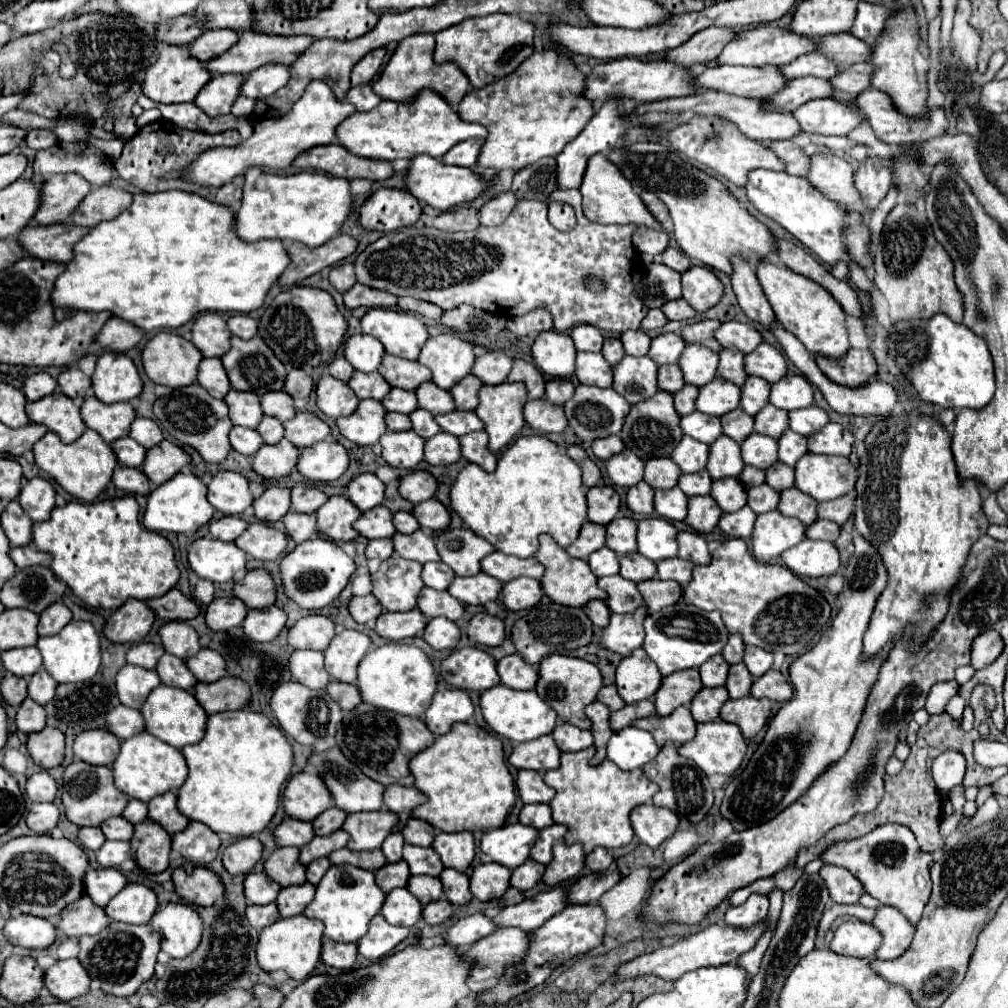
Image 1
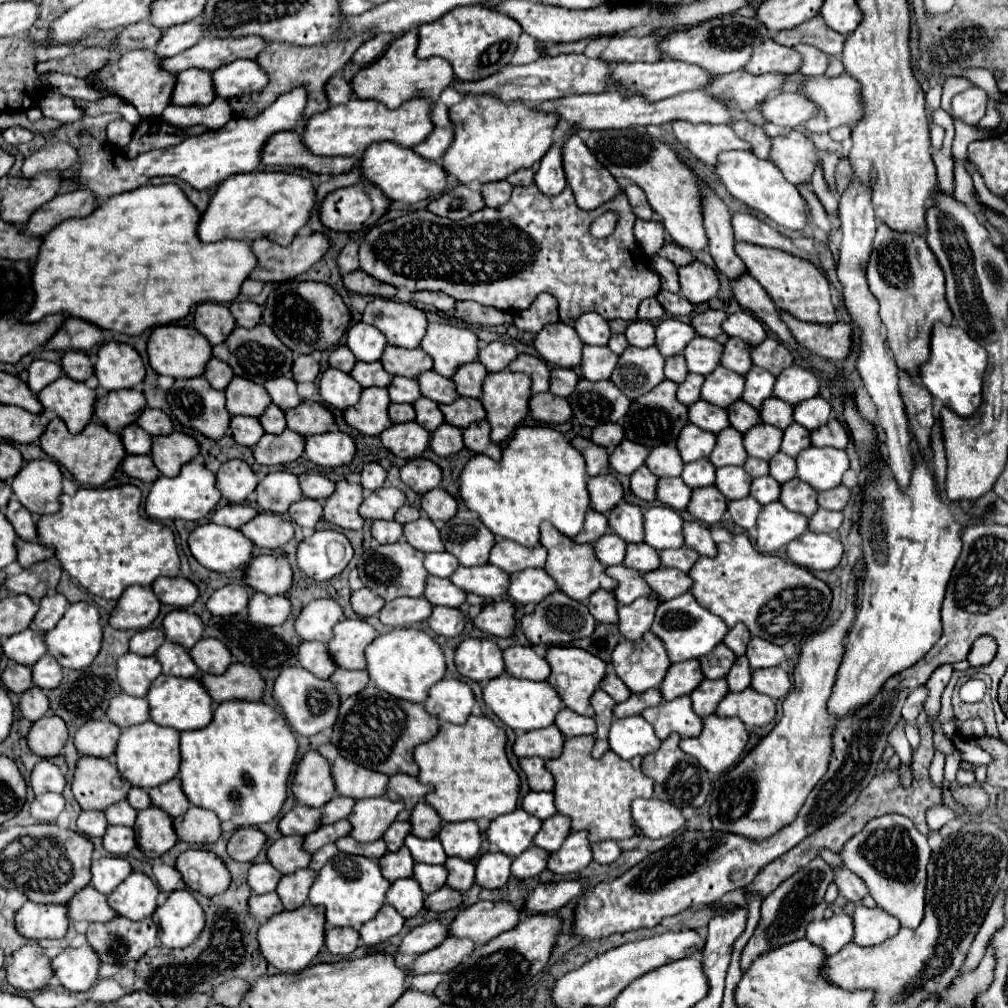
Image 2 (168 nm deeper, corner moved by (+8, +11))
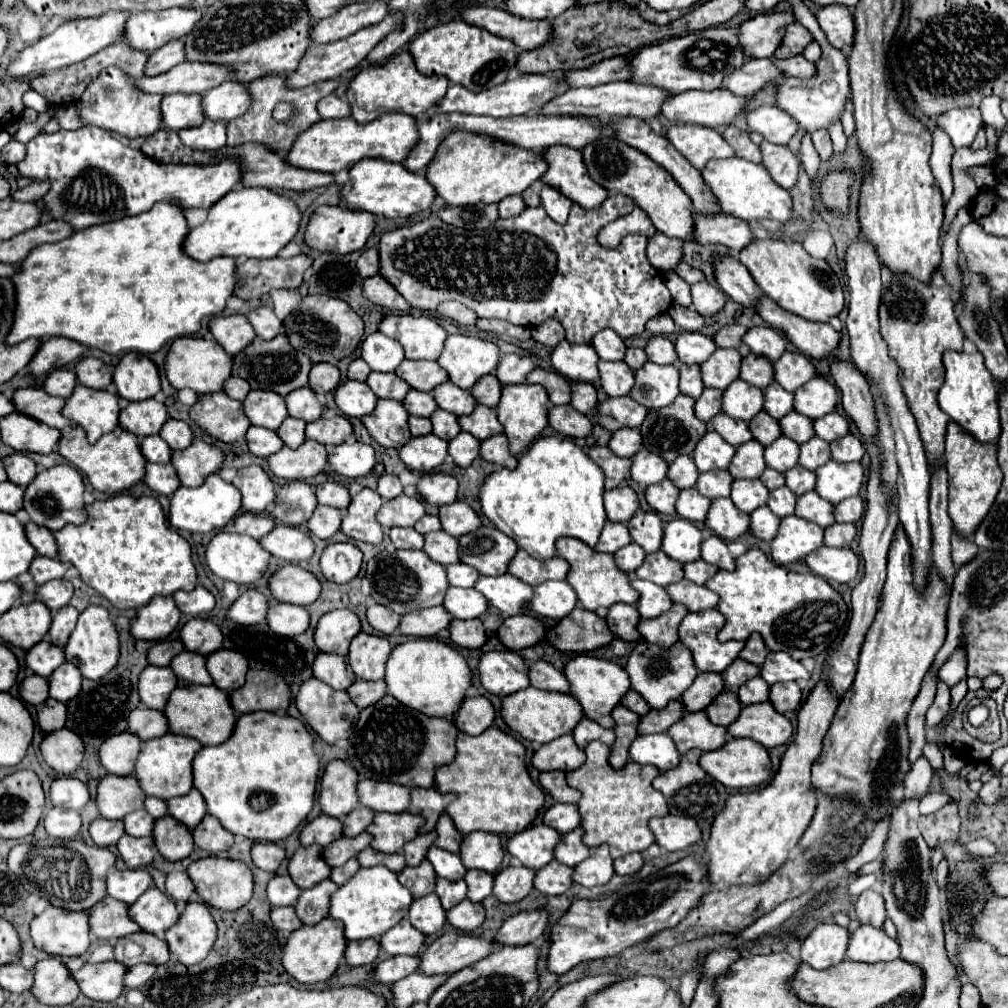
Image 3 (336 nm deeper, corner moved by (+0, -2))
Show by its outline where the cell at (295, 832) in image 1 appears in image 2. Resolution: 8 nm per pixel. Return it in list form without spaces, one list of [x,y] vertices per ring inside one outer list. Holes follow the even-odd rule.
[[[296,804],[288,814],[282,816],[278,826],[284,836],[290,836],[290,834],[306,836],[320,826],[320,816],[322,816],[320,810],[304,806],[304,804]]]

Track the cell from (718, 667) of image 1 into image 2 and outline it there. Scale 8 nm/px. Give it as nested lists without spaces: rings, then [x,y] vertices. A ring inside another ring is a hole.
[[[720,644],[716,652],[710,652],[708,656],[700,658],[706,678],[724,678],[734,662],[736,662],[736,654],[726,644]]]

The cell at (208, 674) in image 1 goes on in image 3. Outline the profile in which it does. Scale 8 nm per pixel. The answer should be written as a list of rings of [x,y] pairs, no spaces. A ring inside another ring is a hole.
[[[218,649],[216,653],[206,657],[206,667],[214,679],[214,685],[230,693],[244,685],[248,659],[240,651]]]

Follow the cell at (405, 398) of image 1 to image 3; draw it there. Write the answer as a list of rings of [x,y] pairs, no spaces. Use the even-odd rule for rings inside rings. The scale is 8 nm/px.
[[[416,389],[408,391],[402,405],[410,415],[420,415],[420,417],[430,417],[432,411],[438,407],[432,393],[424,393],[424,391],[416,391]]]

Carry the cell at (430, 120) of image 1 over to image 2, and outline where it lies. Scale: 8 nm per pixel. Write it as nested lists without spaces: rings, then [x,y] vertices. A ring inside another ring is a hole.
[[[352,98],[346,104],[330,106],[326,112],[310,116],[302,132],[302,142],[316,156],[362,156],[368,144],[384,140],[404,148],[414,148],[416,144],[426,140],[426,136],[432,132],[432,122],[428,112],[430,112],[430,102],[426,98],[408,100],[396,110],[388,110],[380,102]]]

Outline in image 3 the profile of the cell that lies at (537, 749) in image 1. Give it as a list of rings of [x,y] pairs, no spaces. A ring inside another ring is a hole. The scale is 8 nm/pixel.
[[[560,737],[560,741],[550,741],[542,745],[532,755],[532,765],[538,771],[572,771],[584,763],[584,751],[574,743],[574,737]]]

